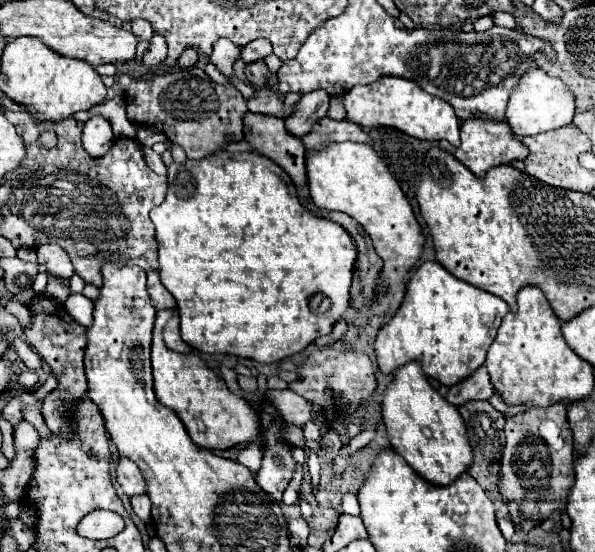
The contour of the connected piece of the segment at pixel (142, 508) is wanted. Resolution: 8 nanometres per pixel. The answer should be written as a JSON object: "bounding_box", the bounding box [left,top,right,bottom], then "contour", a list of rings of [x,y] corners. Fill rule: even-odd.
{"bounding_box":[130,494,150,524],"contour":[[[146,494],[134,496],[134,498],[130,498],[130,504],[132,504],[134,514],[136,514],[142,522],[150,524],[150,500],[148,500],[148,496],[146,496]]]}

